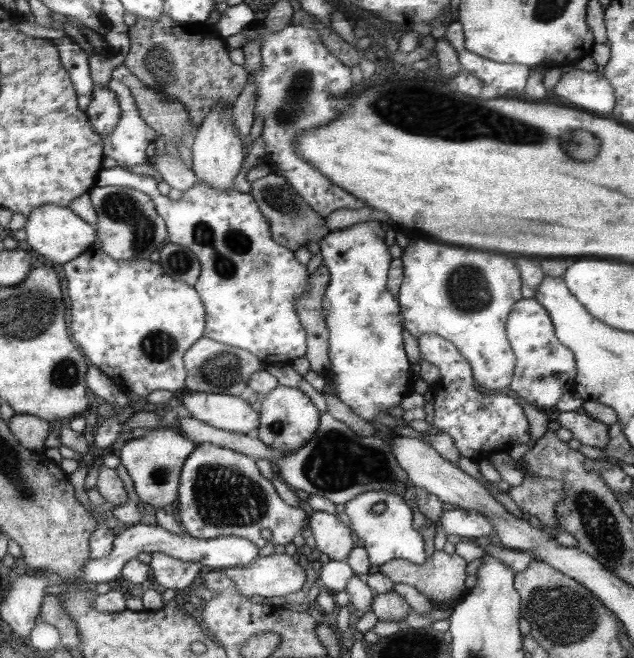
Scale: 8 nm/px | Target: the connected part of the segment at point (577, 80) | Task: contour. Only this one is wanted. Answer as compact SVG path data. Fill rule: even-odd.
M571 70L559 78L559 82L553 86L553 94L563 98L567 106L577 106L577 110L589 110L589 114L609 114L617 100L615 100L615 88L611 88L611 82L597 74L587 70Z

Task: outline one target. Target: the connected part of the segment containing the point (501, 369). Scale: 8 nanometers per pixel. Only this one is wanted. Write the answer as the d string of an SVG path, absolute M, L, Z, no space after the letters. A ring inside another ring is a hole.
M409 242L403 248L403 282L399 288L399 310L403 312L403 326L417 340L421 334L437 334L447 342L455 344L461 356L475 368L475 382L487 390L509 388L511 374L515 374L517 356L507 340L507 318L511 306L523 298L521 294L521 274L513 260L507 260L497 254L471 252L463 248L451 248L445 244L429 242Z

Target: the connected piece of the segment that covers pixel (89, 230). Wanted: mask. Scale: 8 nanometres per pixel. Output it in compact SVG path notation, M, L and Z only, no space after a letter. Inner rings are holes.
M45 204L39 206L37 210L33 210L33 214L27 218L25 230L29 234L29 248L33 248L33 252L41 254L41 258L49 258L57 264L69 264L75 262L79 256L83 256L93 244L97 244L99 240L99 232L93 224L85 222L75 210L65 208L65 206L57 206L57 204Z

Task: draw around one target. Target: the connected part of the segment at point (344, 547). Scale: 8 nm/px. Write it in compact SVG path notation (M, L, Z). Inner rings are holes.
M315 512L309 520L315 536L315 548L331 560L347 562L357 544L353 528L345 526L339 516L327 512Z

